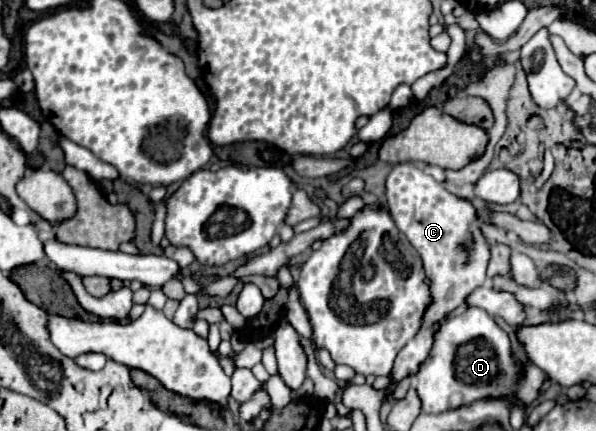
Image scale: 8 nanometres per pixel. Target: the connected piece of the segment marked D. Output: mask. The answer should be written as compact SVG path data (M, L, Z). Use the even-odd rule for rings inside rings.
M467 308L463 314L447 320L437 330L431 356L421 364L421 368L425 368L425 412L429 414L439 414L461 404L469 404L471 400L505 394L515 394L517 402L531 404L539 398L539 386L547 378L547 374L535 366L529 366L525 378L519 378L519 364L511 356L507 332L503 332L481 308Z

